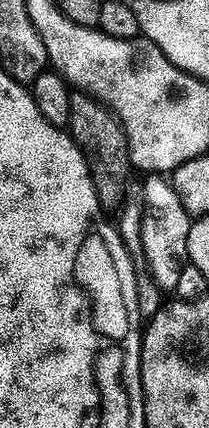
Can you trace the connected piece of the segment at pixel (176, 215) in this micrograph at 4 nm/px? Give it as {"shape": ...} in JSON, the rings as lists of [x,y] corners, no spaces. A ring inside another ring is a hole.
{"shape":[[[150,173],[143,179],[142,249],[146,251],[146,261],[160,290],[174,291],[178,287],[178,275],[188,261],[186,239],[190,235],[193,218],[186,211],[186,207],[182,207],[182,199],[178,199],[178,191],[174,191],[167,176]]]}

